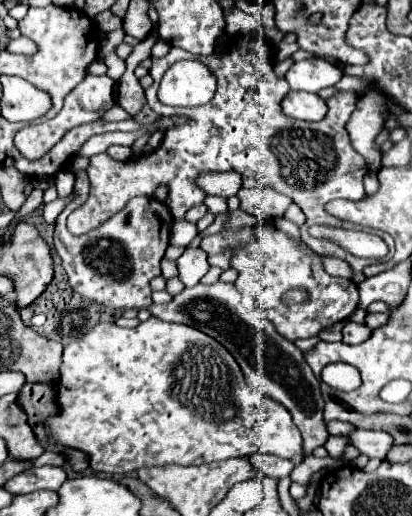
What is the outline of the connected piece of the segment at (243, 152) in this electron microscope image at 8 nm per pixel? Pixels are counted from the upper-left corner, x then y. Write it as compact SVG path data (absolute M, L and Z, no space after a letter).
M249 33L237 37L229 51L205 57L205 65L211 67L217 75L217 93L207 105L199 107L167 107L161 105L161 101L157 99L159 77L175 61L193 59L193 55L179 47L171 47L165 57L153 59L153 67L149 69L149 73L155 81L145 91L149 107L157 115L187 115L191 117L189 125L165 131L161 145L153 151L153 155L147 155L141 161L113 161L107 153L91 157L91 165L87 169L91 179L91 195L83 207L79 207L67 217L67 229L73 235L85 235L103 225L117 211L121 211L133 197L153 197L159 185L165 185L169 189L167 207L173 219L183 219L191 207L199 205L205 199L205 191L195 185L195 179L201 173L237 171L243 177L243 187L267 185L291 197L307 215L307 221L301 227L301 239L319 255L329 255L347 261L351 265L351 279L355 283L365 281L363 269L371 265L373 259L357 259L341 251L331 241L315 239L307 233L307 229L315 223L359 229L357 225L327 215L323 207L331 199L355 201L361 199L365 193L363 177L367 173L367 163L363 163L363 159L359 159L355 151L351 151L345 131L345 123L351 117L359 95L353 91L343 91L335 97L329 97L329 113L321 123L295 121L283 115L279 101L285 97L285 93L289 93L290 85L285 78L277 77L273 71L275 51L271 45L271 41L253 41L253 33Z

